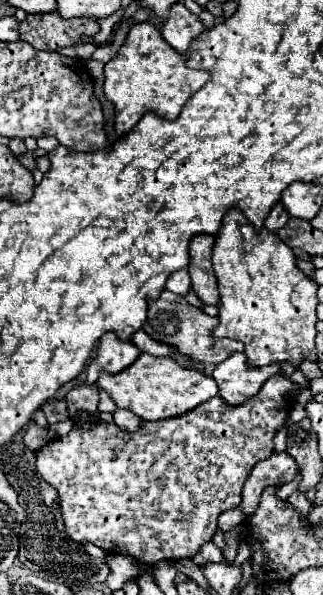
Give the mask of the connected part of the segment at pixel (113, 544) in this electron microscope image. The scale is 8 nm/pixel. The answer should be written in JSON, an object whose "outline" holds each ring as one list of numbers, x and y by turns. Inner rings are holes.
{"outline":[[276,373,274,377,270,377,264,383,264,387,254,397,250,397,244,405,238,405,238,407,226,407,220,397,214,397,214,399,198,405,198,409,192,409,190,413,186,413,182,417,174,417,174,419,168,419,168,421,154,421,154,423,144,421,144,423,140,423,140,427,134,433,126,433,126,431,118,429,114,423,104,423,104,421,96,423,88,431,84,431,80,427,74,427,68,435,58,437,54,441,48,441,42,449,36,451,36,469,38,469,38,473,42,475,42,479,46,483,56,487,58,499,60,499,58,503,60,503,60,511,62,511,62,519,64,519,64,529,76,543,94,543,96,547,100,547,106,553,130,555,138,563,144,563,144,565,156,565,160,561,192,559,200,551,200,547,212,539,214,531,218,529,216,523,218,523,220,513,224,513,228,509,236,509,240,505,240,493,242,493,244,481,248,479,248,475,254,469,254,465,274,453,272,437,288,419,288,411,290,411,292,403,286,397,294,389,296,389,296,385,288,377]]}

